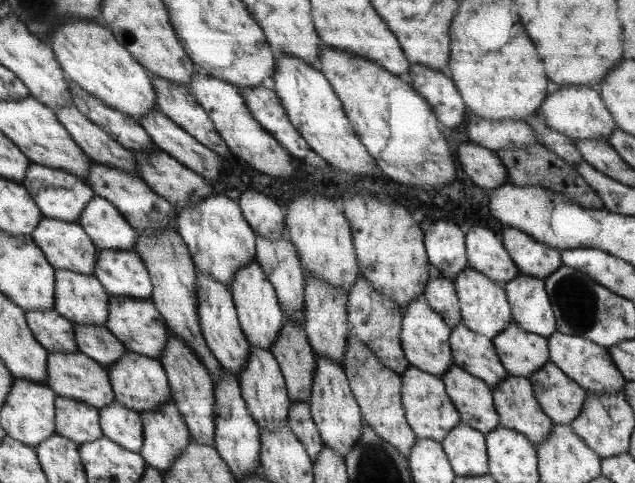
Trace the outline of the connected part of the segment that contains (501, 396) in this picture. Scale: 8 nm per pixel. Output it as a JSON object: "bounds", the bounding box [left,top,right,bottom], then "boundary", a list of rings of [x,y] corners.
{"bounds":[491,376,553,446],"boundary":[[[506,376],[491,393],[499,426],[523,434],[533,446],[546,440],[553,422],[541,411],[526,378]]]}

